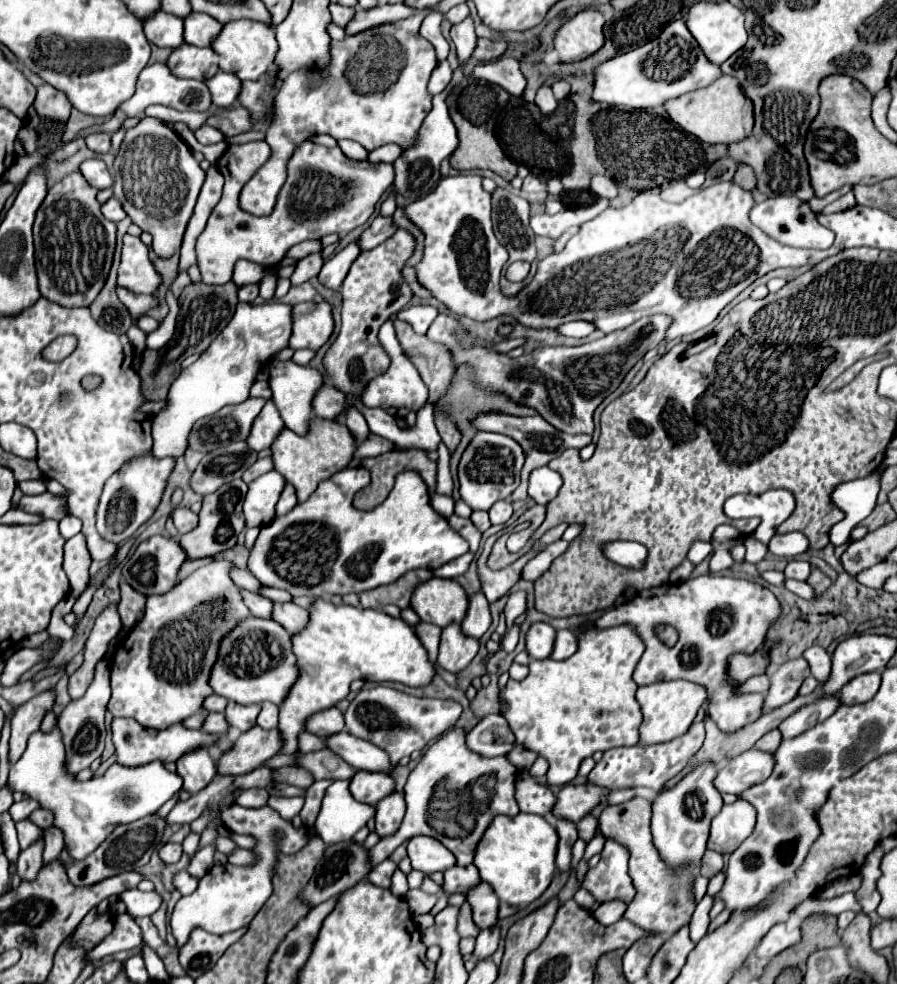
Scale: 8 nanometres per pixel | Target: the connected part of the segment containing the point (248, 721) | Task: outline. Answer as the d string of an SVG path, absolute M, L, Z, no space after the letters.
M229 702L227 708L225 708L225 718L227 718L229 726L235 726L241 732L247 732L247 728L255 726L259 708L261 706L257 706L257 704L243 706L243 704L237 704L237 702Z

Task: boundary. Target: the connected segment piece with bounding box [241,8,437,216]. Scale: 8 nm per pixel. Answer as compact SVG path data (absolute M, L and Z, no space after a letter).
M427 8L415 12L407 20L397 20L395 24L381 24L379 28L371 28L367 32L359 32L355 36L347 36L341 42L331 42L331 64L327 64L327 76L315 76L315 72L293 72L283 80L273 108L273 120L265 128L265 140L271 146L271 158L263 164L257 174L247 182L241 192L241 208L255 216L271 214L279 188L283 188L283 180L287 180L287 160L291 152L301 142L307 142L315 134L329 134L335 140L349 138L359 142L367 152L383 146L383 144L399 144L403 150L409 150L417 144L419 128L425 116L431 112L433 96L427 90L429 76L437 66L435 48L421 38L419 26L427 16Z

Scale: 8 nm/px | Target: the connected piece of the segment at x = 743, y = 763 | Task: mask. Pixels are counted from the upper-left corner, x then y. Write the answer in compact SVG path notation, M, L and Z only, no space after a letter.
M755 748L735 756L729 760L715 776L713 786L719 792L729 792L729 794L741 794L743 790L767 780L767 776L773 770L773 754L759 752Z

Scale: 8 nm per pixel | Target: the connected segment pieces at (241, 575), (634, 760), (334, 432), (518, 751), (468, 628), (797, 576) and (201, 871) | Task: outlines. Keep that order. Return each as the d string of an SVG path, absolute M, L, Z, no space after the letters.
M231 568L231 580L235 580L237 586L245 588L245 590L251 590L251 592L257 592L259 590L259 580L249 572L249 570L239 570L239 568Z
M695 722L687 734L655 746L629 746L629 748L611 748L603 754L603 758L595 764L595 768L589 772L589 782L597 786L605 786L609 790L619 788L651 788L659 792L667 780L671 780L675 774L687 766L691 756L697 754L697 750L703 746L705 740L705 728L703 722Z
M313 418L309 424L307 434L299 436L291 432L289 428L283 428L277 436L277 440L271 444L271 460L275 470L299 490L297 500L305 502L317 488L319 482L331 478L335 472L347 468L349 460L353 458L353 452L357 448L355 438L351 432L333 420L323 420L323 418Z
M515 746L515 748L513 748L513 752L509 752L509 754L507 754L507 758L511 758L511 762L519 766L519 768L517 768L519 772L527 772L527 770L531 768L531 764L539 758L539 754L535 754L535 752L531 750L525 750L525 748Z
M483 592L469 596L469 610L467 610L465 620L461 622L461 630L465 636L481 638L487 632L487 628L491 624L491 612L489 612L487 604L489 602L483 596Z
M791 560L785 568L785 576L793 580L807 580L809 572L811 572L811 566L805 560Z
M213 846L201 848L201 850L193 856L193 860L191 860L187 872L189 872L193 878L201 880L201 878L207 874L207 870L213 866L213 852L215 852Z

